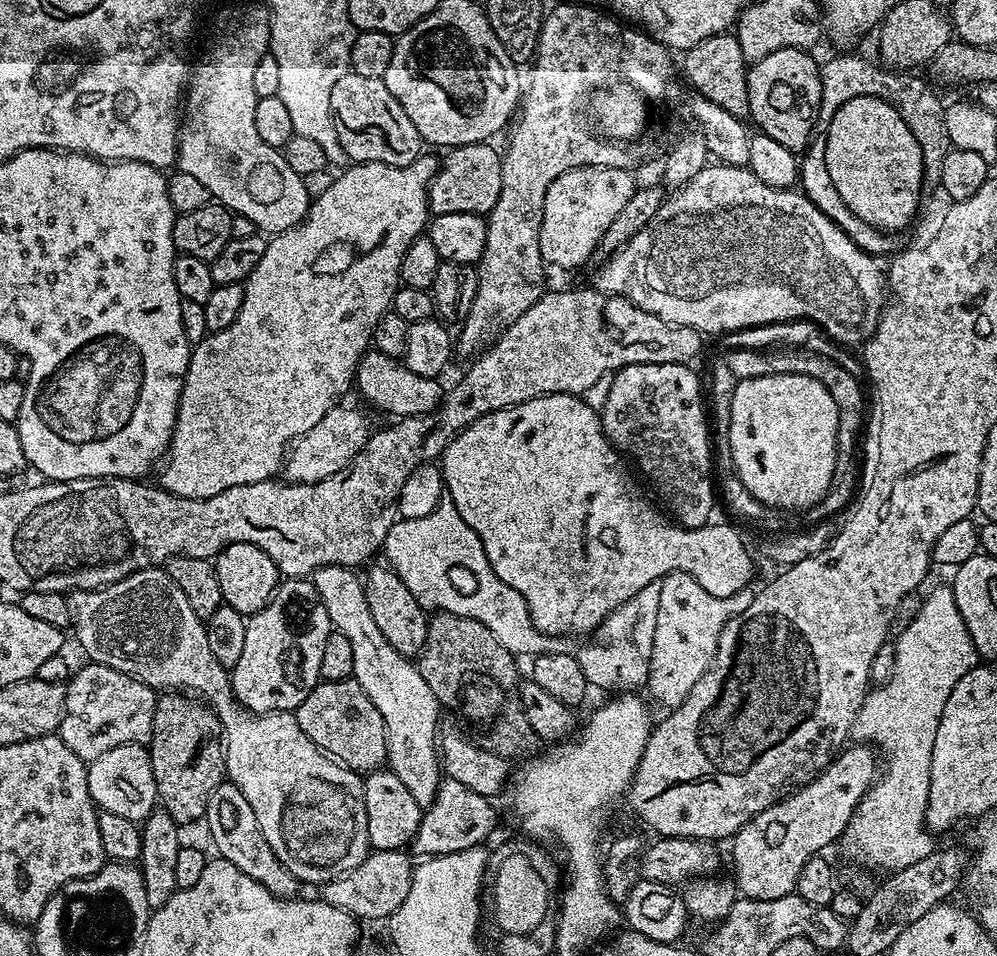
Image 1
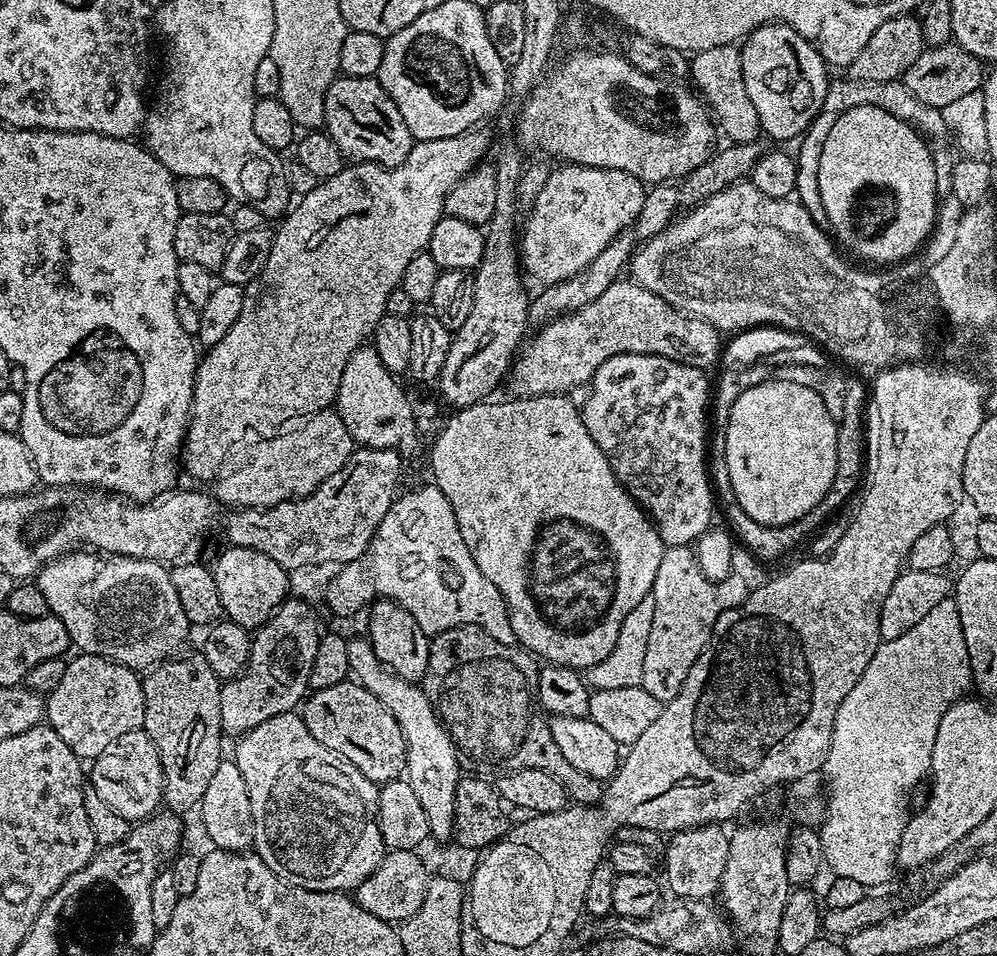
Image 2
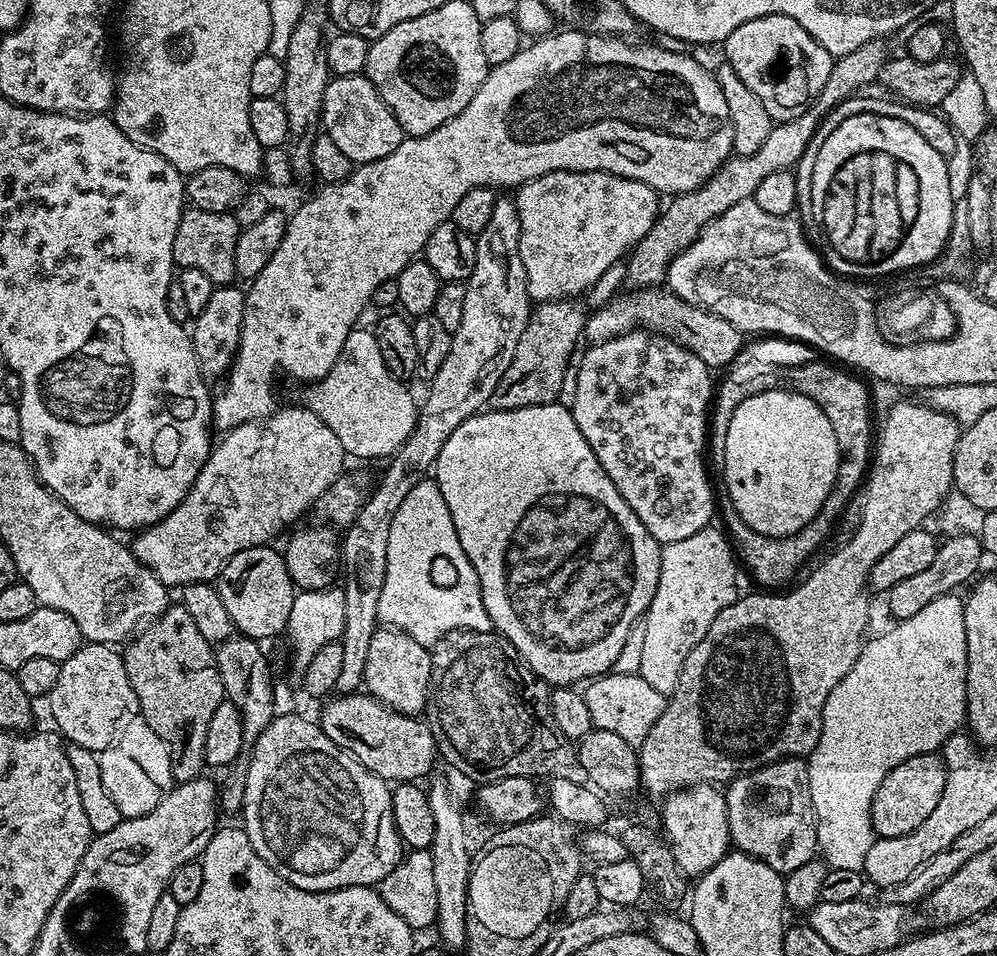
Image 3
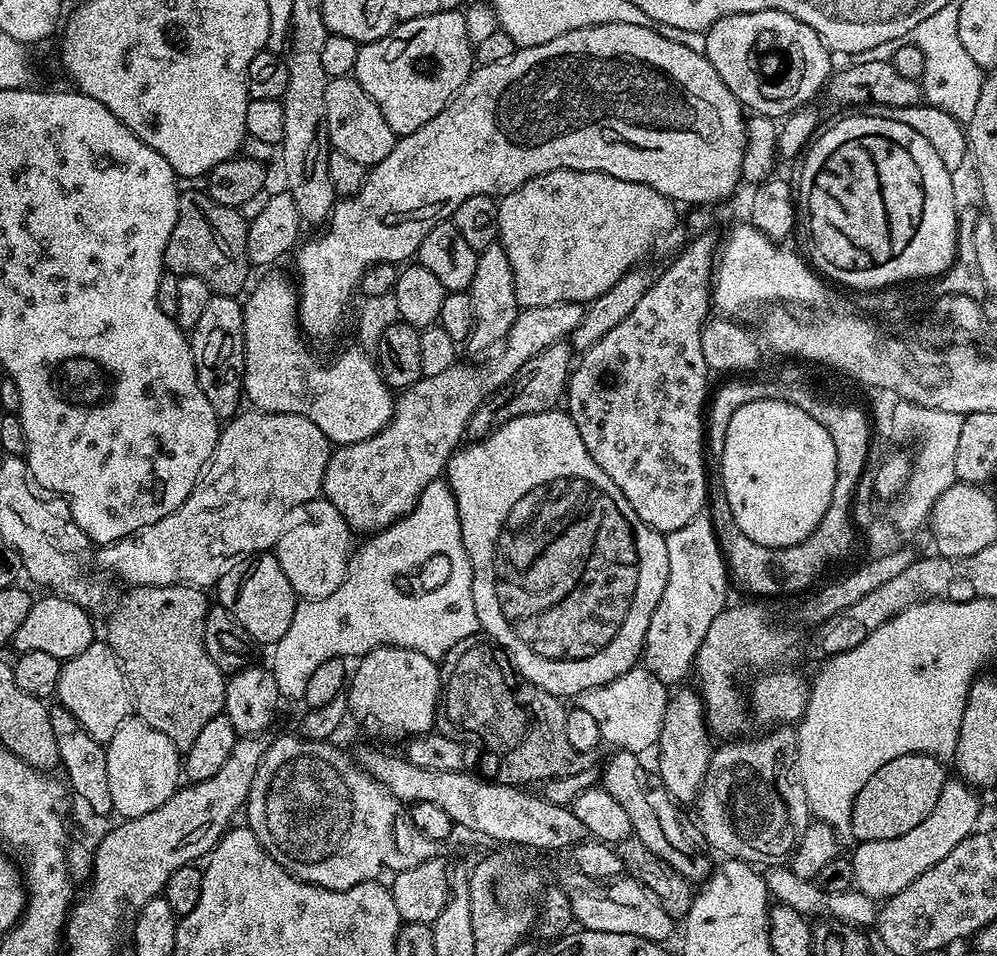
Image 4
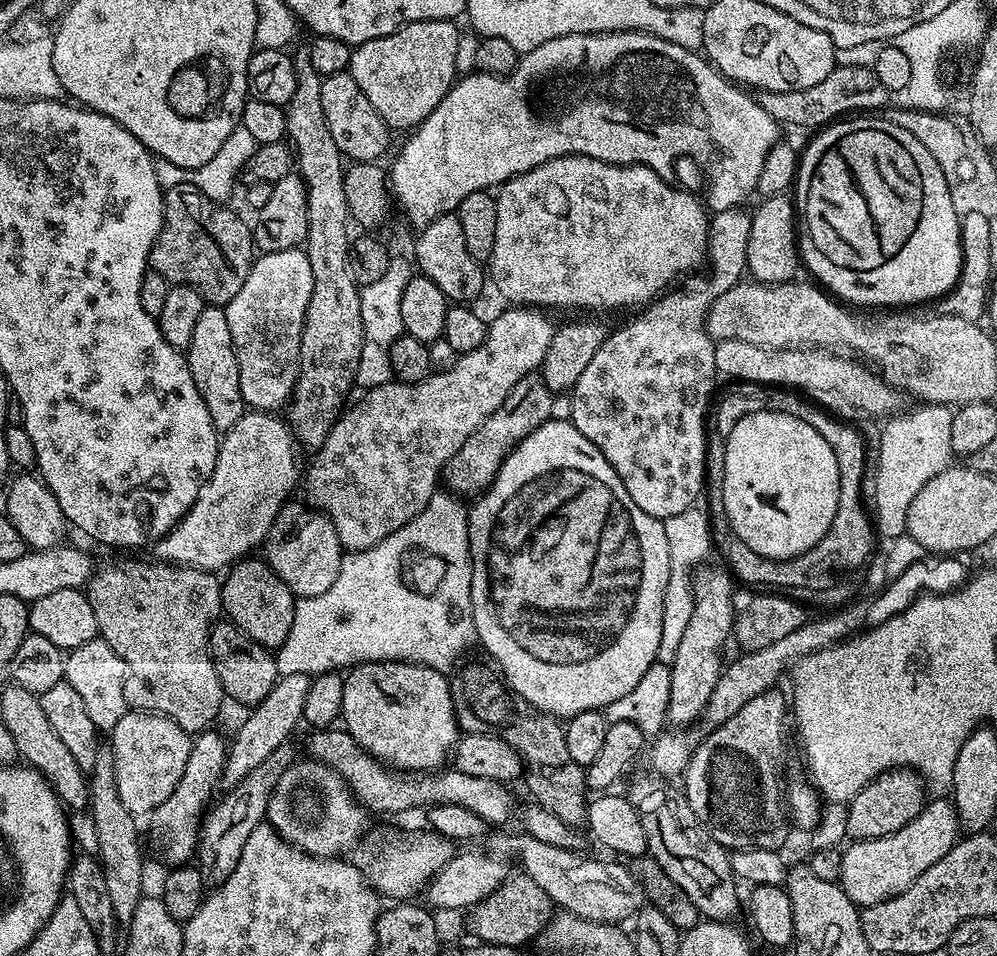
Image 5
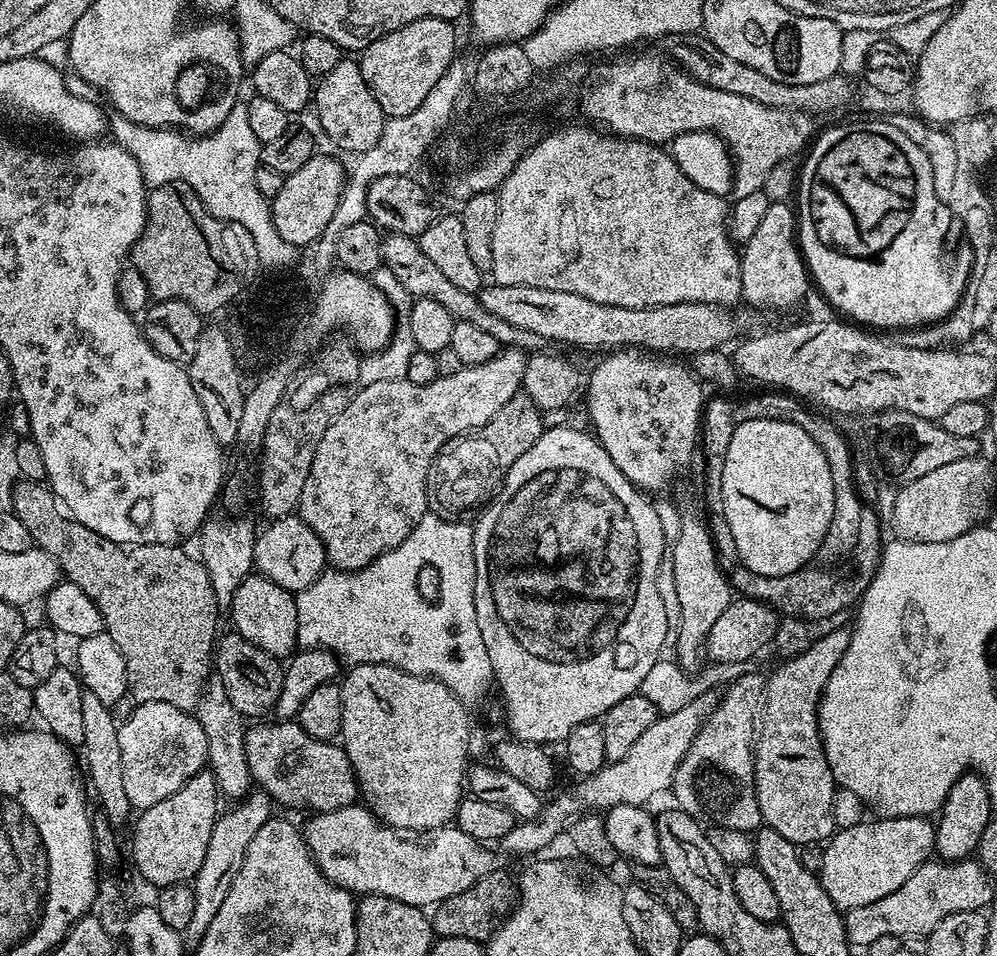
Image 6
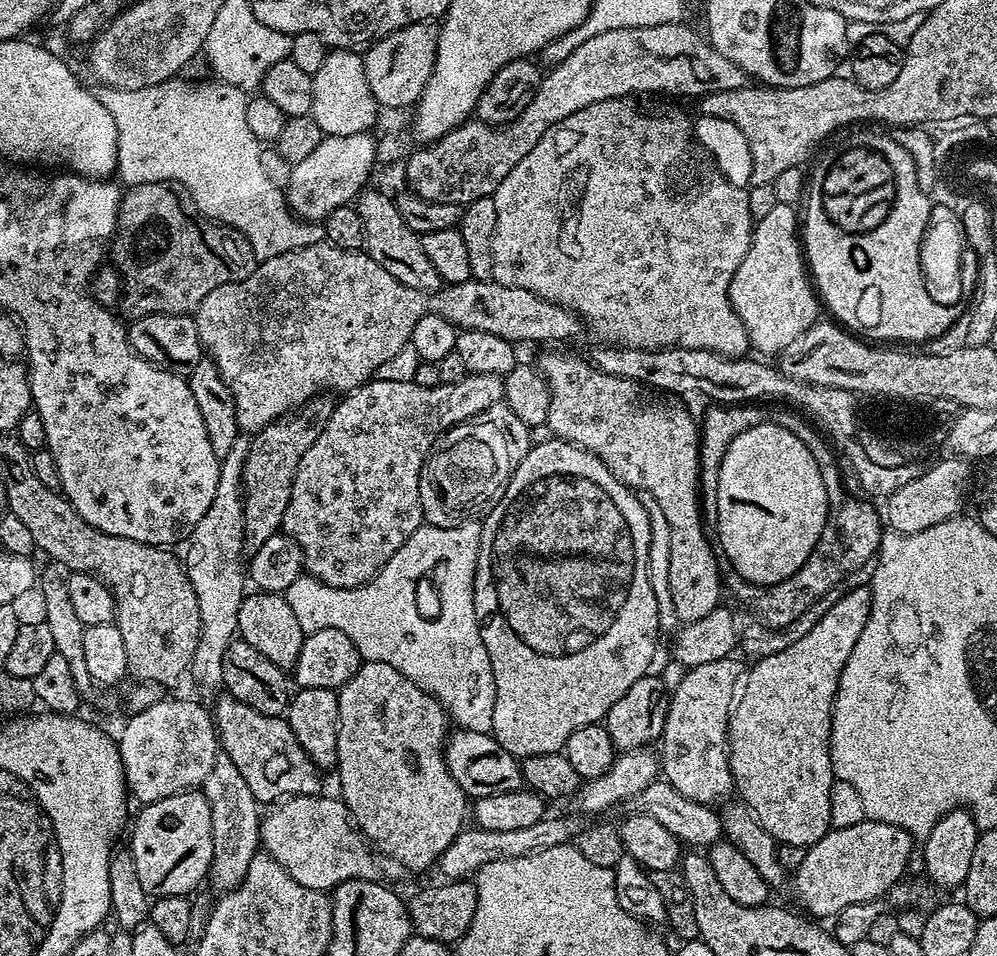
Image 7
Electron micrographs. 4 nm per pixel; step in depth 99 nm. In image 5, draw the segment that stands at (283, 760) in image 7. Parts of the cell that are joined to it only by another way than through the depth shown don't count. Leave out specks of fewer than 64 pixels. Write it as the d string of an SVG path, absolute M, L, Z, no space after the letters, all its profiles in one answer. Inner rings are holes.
M329 726L311 733L307 755L330 770L338 773L352 792L352 797L363 804L369 813L408 812L411 808L427 809L433 804L462 806L470 814L478 814L485 825L504 824L512 816L512 796L505 785L490 778L474 778L455 770L426 772L401 772L376 760L340 726Z

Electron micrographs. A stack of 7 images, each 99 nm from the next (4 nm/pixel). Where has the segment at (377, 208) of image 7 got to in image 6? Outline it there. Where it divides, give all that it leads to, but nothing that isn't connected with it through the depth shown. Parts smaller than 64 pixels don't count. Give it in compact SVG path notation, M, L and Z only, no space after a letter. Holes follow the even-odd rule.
M396 233L385 235L380 243L380 256L381 263L394 272L402 286L414 298L428 297L434 302L441 303L456 320L473 323L475 327L480 327L483 331L492 334L501 347L509 347L510 340L516 340L516 336L520 336L520 330L516 326L511 326L510 322L505 322L502 318L495 317L486 310L475 293L461 290L454 282L448 281L447 277L435 268L434 262L431 262L430 258L422 253L420 243L415 237Z

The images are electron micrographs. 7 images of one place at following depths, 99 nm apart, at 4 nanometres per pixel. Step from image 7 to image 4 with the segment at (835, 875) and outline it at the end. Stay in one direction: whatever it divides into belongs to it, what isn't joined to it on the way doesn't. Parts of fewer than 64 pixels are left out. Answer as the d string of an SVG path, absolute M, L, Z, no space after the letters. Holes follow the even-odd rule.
M948 778L945 785L942 786L941 797L938 798L933 812L920 825L907 831L906 834L902 834L901 837L890 838L889 841L862 841L857 843L854 847L856 849L850 853L850 859L854 866L855 891L866 894L877 902L883 902L889 900L894 894L906 890L906 886L910 886L910 882L914 882L914 878L926 874L926 870L930 870L930 866L942 862L942 858L946 858L946 854L950 854L950 850L954 850L954 846L958 846L958 842L962 842L967 836L977 831L979 824L976 823L980 820L980 800L976 796L979 795L969 788L963 780Z

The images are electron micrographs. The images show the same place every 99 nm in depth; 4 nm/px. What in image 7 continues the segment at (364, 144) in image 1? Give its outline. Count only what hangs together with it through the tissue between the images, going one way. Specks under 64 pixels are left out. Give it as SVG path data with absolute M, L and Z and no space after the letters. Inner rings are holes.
M332 48L322 61L318 74L312 76L314 102L310 115L323 130L325 136L362 134L372 132L376 124L378 105L370 94L370 82L366 82L366 66L363 55L351 48Z

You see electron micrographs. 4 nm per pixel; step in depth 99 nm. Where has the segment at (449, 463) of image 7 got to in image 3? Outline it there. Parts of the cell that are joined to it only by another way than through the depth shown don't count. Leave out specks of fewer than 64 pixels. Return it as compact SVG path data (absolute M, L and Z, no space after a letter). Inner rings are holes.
M579 299L546 300L537 303L531 309L528 325L522 332L509 368L494 387L491 407L501 412L557 403L561 399L560 391L564 388L564 379L567 376L569 379L568 363L572 360L576 343L582 340L585 323L586 308Z

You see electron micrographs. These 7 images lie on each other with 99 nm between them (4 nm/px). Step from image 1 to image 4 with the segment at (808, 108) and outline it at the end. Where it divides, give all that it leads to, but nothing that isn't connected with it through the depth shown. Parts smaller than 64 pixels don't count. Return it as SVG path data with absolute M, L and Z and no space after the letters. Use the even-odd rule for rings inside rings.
M764 8L761 12L723 16L708 28L704 37L704 55L718 70L718 78L726 82L745 109L761 116L783 118L805 107L812 102L808 100L819 92L821 95L833 71L833 57L823 38L806 22L778 10Z

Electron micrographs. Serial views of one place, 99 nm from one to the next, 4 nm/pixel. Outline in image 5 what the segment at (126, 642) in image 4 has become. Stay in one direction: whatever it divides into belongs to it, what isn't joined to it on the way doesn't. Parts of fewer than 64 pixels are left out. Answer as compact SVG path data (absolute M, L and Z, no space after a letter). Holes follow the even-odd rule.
M120 560L117 564L106 565L101 572L100 569L93 571L92 578L86 585L86 595L90 606L94 610L94 618L98 622L99 639L107 642L114 650L114 654L118 654L118 658L122 658L122 662L126 662L128 667L128 677L124 683L124 689L126 690L126 702L129 709L137 712L154 712L158 716L170 718L178 726L182 726L182 730L186 730L190 734L199 734L213 727L212 719L219 714L220 703L225 703L226 700L224 688L220 685L220 679L214 670L212 659L208 653L208 635L213 624L217 623L222 616L220 602L221 581L211 572L203 572L197 568L182 568L175 564L149 560Z

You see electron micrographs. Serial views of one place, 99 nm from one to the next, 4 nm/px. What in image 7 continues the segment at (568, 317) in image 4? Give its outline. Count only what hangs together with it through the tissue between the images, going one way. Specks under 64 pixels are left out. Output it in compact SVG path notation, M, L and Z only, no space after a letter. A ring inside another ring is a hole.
M469 374L458 382L433 388L410 381L373 378L356 391L347 393L332 411L330 422L326 422L322 434L314 438L314 446L302 454L294 486L290 490L290 506L286 506L284 515L283 531L301 548L307 575L335 588L357 588L367 580L373 580L382 566L398 554L410 534L420 528L424 518L418 494L420 471L440 433L492 404L501 403L503 398L503 379L494 374Z

